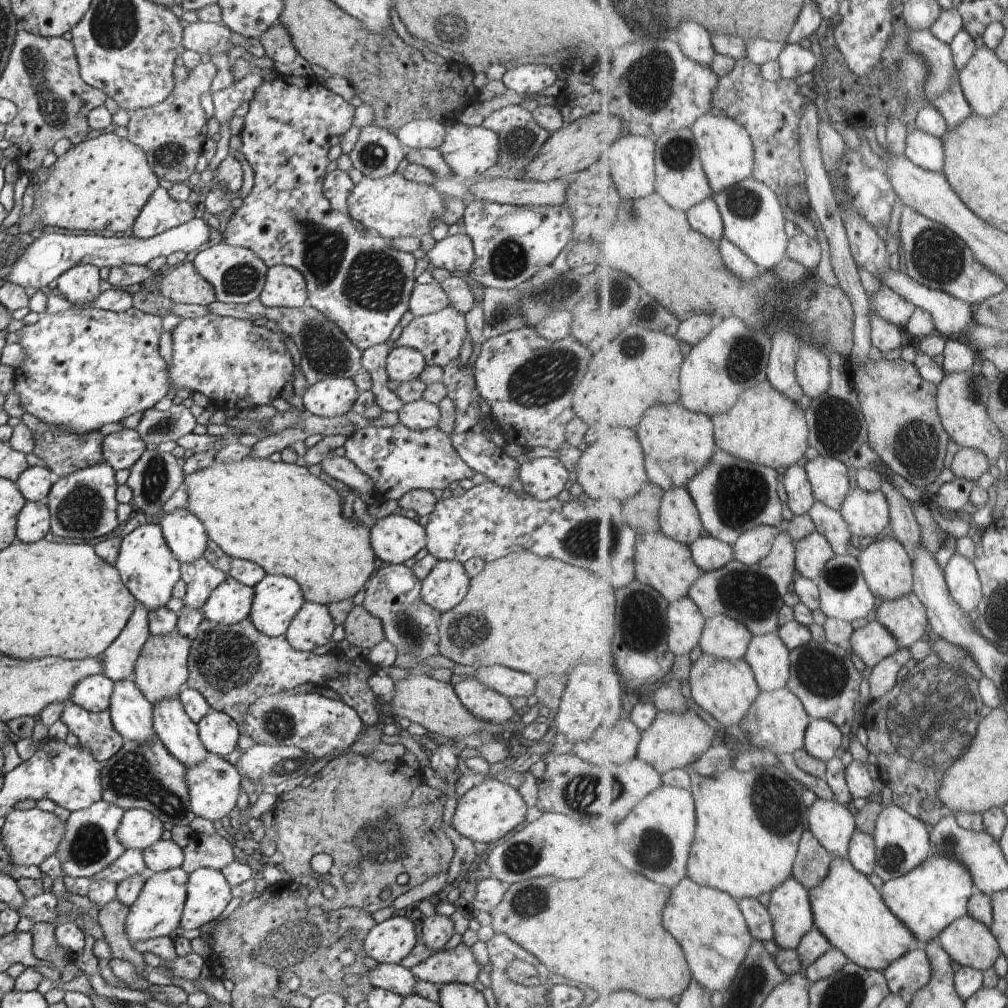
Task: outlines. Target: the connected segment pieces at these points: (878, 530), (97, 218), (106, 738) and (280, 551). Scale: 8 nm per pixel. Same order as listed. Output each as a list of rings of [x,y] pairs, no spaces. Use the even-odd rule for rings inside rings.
[[[861,487],[846,500],[842,510],[855,535],[878,536],[892,524],[892,508],[886,490],[866,491]]]
[[[114,133],[100,134],[96,138],[73,145],[68,152],[58,156],[49,170],[46,181],[39,183],[38,190],[34,194],[34,208],[31,215],[26,216],[29,226],[42,224],[66,230],[124,232],[132,228],[150,196],[159,188],[158,178],[150,169],[144,150],[127,138],[119,138]]]
[[[68,701],[62,710],[61,720],[78,738],[80,748],[86,748],[98,762],[111,759],[124,744],[125,740],[112,725],[108,710],[94,714]]]
[[[249,457],[237,462],[218,462],[218,460],[214,460],[204,470],[196,470],[193,474],[186,475],[185,483],[188,494],[186,508],[204,524],[208,537],[214,544],[220,546],[220,549],[232,559],[238,558],[256,562],[265,571],[265,575],[283,575],[294,578],[302,588],[304,601],[328,606],[332,602],[342,602],[342,600],[353,598],[365,587],[367,581],[378,570],[380,564],[371,548],[369,528],[358,522],[355,516],[348,519],[344,518],[343,503],[345,499],[332,486],[326,484],[324,480],[310,474],[307,467],[298,466],[298,464],[285,464],[282,461],[276,463],[271,462],[269,459]]]

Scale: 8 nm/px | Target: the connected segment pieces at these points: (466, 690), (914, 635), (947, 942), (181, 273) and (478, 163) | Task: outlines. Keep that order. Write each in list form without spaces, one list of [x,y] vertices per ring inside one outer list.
[[[467,677],[466,680],[460,680],[453,685],[453,688],[460,702],[466,706],[466,710],[484,722],[503,725],[518,716],[512,708],[510,699],[480,684],[474,678]]]
[[[915,593],[902,600],[881,602],[876,620],[888,626],[905,648],[912,648],[926,636],[932,635],[928,606]]]
[[[971,915],[948,926],[939,940],[963,967],[990,970],[1004,954],[993,928]]]
[[[183,262],[160,277],[159,292],[174,303],[209,306],[215,302],[215,289],[194,267],[193,262]]]
[[[456,124],[448,128],[438,152],[457,178],[469,180],[498,162],[498,150],[500,140],[491,130],[482,125]]]

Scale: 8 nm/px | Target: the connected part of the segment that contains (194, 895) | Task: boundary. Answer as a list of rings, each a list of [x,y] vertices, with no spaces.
[[[198,868],[189,875],[186,882],[186,903],[180,922],[181,930],[200,929],[206,924],[212,924],[220,919],[220,915],[232,900],[231,885],[226,881],[221,871],[210,868]]]

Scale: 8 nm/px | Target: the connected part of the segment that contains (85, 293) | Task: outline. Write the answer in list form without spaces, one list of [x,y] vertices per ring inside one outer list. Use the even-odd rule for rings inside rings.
[[[78,264],[58,278],[56,291],[74,302],[76,307],[82,307],[102,294],[100,280],[100,269],[96,266]]]

